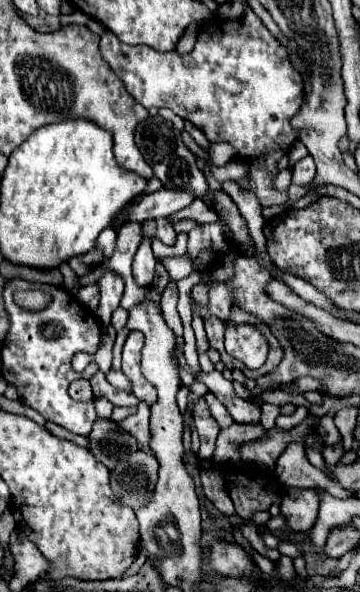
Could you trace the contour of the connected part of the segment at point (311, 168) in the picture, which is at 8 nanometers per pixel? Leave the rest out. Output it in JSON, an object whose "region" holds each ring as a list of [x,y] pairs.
{"region":[[[307,155],[305,159],[297,161],[295,167],[293,167],[293,185],[307,187],[313,179],[315,179],[315,163],[313,163],[313,159]]]}

